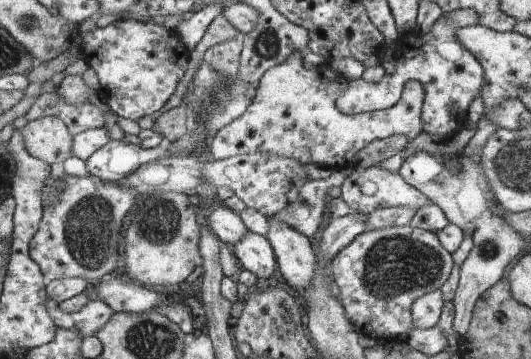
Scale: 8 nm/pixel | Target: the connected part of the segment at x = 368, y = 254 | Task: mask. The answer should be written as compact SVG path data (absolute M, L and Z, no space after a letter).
M410 225L364 231L331 260L333 277L340 289L340 300L356 330L385 334L394 341L404 340L414 329L413 302L444 285L453 266L452 255L441 245L437 233Z

